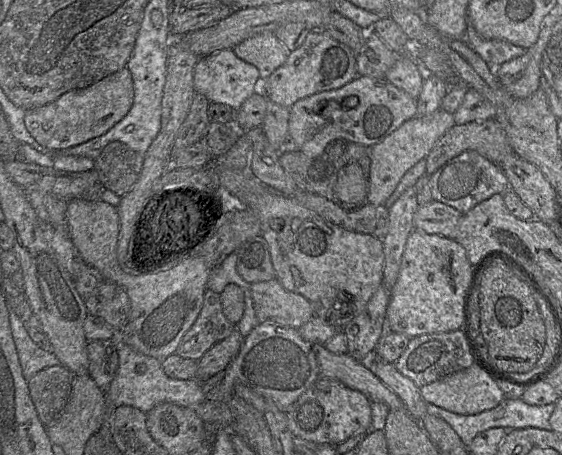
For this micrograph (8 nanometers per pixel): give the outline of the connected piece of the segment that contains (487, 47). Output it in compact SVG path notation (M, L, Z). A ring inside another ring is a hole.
M471 26L471 32L465 32L465 41L490 68L496 68L521 56L526 51L526 49L504 40L484 38L475 30L474 26Z

